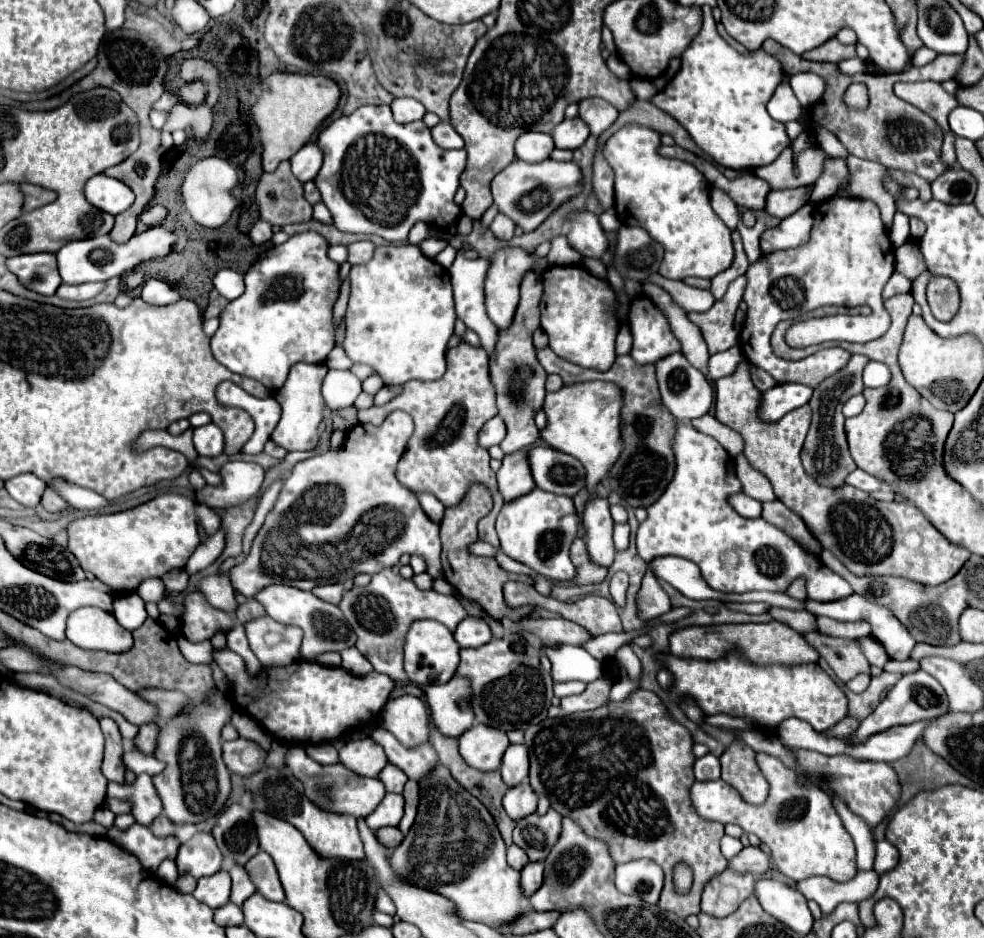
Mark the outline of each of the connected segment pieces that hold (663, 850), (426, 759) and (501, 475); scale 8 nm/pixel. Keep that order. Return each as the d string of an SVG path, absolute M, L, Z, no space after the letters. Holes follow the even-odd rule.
M603 675L601 679L589 683L581 695L563 697L560 700L560 707L567 717L545 719L541 725L533 725L525 731L525 745L529 749L531 763L531 787L537 793L539 785L543 785L551 807L563 817L573 819L591 839L603 841L609 847L609 855L615 863L627 863L641 857L655 861L665 873L665 887L659 899L661 909L673 911L681 919L687 919L689 915L699 915L701 893L705 885L713 879L713 875L719 875L727 869L727 859L719 849L719 841L725 835L723 825L701 819L689 803L689 787L693 785L695 761L691 753L693 739L681 723L669 717L661 699L651 691L639 689L631 693L625 701L611 701L601 705L601 701L607 701L611 685L613 679L609 675ZM679 863L685 863L693 871L693 887L689 893L675 891L673 869Z
M383 727L375 729L371 733L371 739L385 749L387 761L395 767L401 767L401 771L409 779L419 779L421 775L425 775L425 771L429 771L429 767L435 767L439 763L437 753L433 751L433 747L429 747L429 743L421 743L417 747L405 747Z
M523 451L505 455L501 469L497 471L497 487L505 503L515 501L527 491L535 489L533 477L529 475L529 465Z

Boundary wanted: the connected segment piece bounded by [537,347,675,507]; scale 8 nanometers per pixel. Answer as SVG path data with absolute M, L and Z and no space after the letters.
M549 347L537 351L537 359L547 373L559 373L565 385L585 383L585 381L609 381L619 385L623 395L623 409L621 409L621 437L623 437L623 451L615 465L609 469L607 483L609 487L621 495L623 505L627 507L649 507L653 505L661 493L667 489L669 481L673 479L675 463L671 451L671 437L673 437L673 423L675 419L665 411L659 399L659 387L655 379L655 367L637 367L631 355L617 357L609 371L595 371L585 369L565 359L559 359Z

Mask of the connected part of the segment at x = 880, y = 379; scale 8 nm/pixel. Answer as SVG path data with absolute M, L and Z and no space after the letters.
M869 361L863 369L863 383L865 387L879 387L889 381L889 369L883 363Z

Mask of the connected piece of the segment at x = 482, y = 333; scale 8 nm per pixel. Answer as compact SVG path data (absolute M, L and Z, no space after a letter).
M459 251L449 273L457 317L479 335L481 345L485 347L490 357L495 348L499 329L487 317L483 305L483 281L487 267L489 267L487 259L465 259L463 253Z

